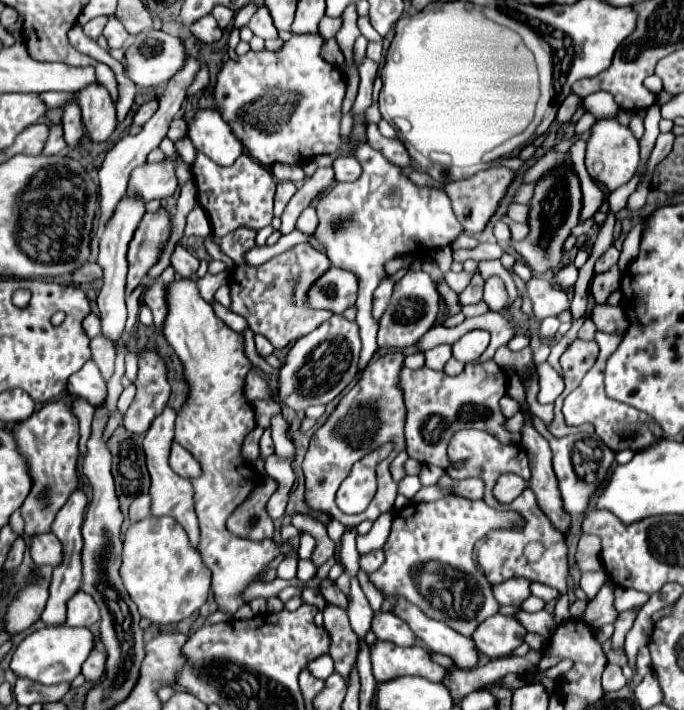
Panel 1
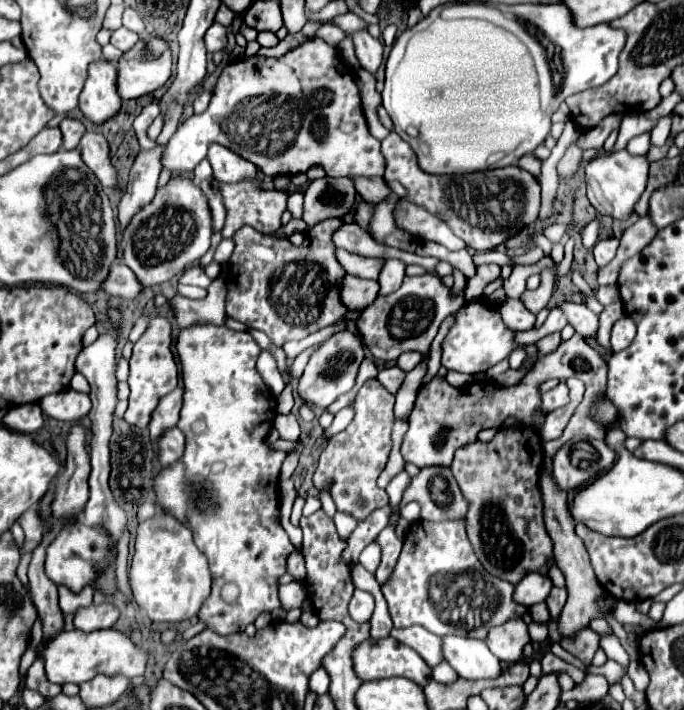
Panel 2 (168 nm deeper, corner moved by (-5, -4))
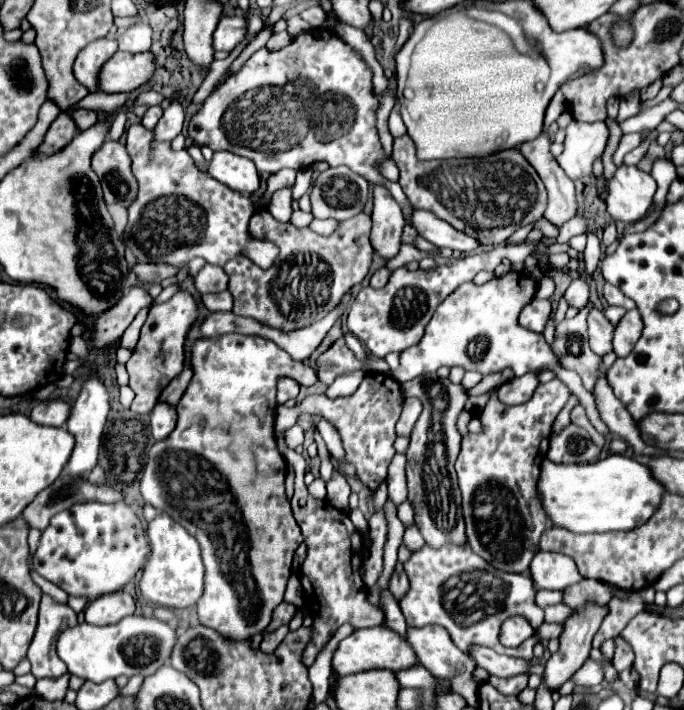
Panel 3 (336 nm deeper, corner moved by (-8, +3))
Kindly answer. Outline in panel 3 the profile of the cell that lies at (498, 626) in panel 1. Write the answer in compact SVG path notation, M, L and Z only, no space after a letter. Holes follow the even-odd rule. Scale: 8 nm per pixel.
M512 616L512 618L508 618L508 620L502 624L500 642L502 642L504 646L516 648L516 646L520 646L526 638L530 638L532 634L534 634L534 628L530 626L528 620L524 620L522 616Z

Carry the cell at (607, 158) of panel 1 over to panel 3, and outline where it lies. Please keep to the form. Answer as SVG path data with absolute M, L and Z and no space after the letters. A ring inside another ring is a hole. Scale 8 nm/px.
M622 164L610 180L608 190L608 214L624 224L634 224L650 212L654 204L656 182L650 174L638 170L636 166Z

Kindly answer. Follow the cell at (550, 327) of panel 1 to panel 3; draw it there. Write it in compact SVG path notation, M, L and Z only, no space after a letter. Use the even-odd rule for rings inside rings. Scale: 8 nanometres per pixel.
M578 276L576 280L572 280L572 284L568 286L566 290L566 300L570 306L576 306L576 308L582 308L586 302L588 302L588 296L590 296L590 286L586 282L584 276Z

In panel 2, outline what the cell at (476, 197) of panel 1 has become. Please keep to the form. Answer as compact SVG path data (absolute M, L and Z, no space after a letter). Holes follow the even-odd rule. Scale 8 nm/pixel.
M395 131L381 141L381 153L385 157L385 181L399 181L407 189L409 201L427 207L435 215L441 215L453 227L467 247L475 251L489 251L503 243L511 233L531 225L539 215L541 187L539 181L525 169L509 165L503 169L489 169L473 175L429 175L419 169L417 155Z

